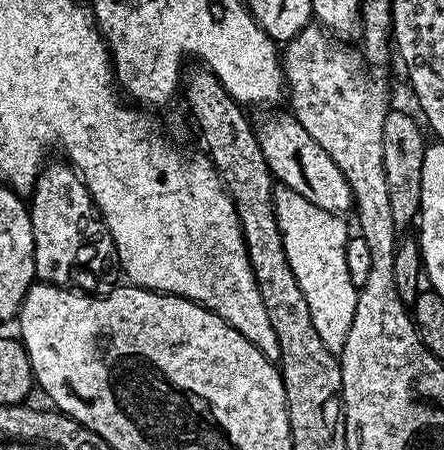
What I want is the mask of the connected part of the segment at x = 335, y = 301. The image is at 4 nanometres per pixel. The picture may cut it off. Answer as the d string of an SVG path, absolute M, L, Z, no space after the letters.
M309 224L305 232L285 230L281 234L287 262L299 282L299 290L303 290L303 298L307 298L307 306L311 306L311 322L315 322L323 346L338 354L343 350L343 342L347 342L359 291L351 282L351 274L347 274L345 247L350 235L351 228L345 224Z

